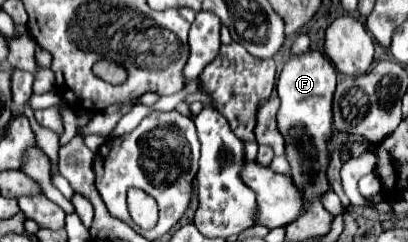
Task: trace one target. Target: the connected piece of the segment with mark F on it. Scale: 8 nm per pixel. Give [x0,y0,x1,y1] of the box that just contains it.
[278,51,336,201]

